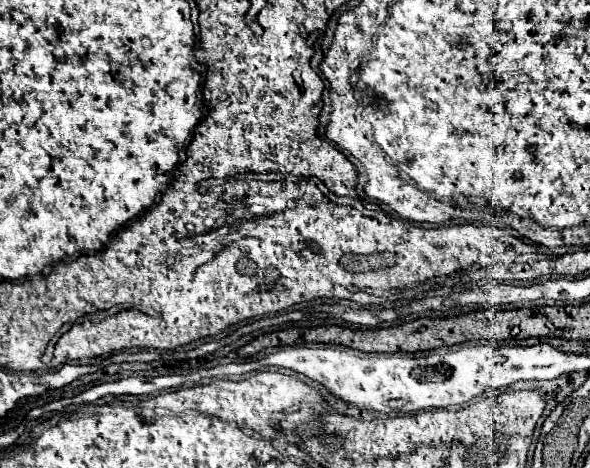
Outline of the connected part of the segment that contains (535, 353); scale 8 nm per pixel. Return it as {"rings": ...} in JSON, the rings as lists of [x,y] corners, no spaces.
{"rings":[[[465,343],[459,349],[435,349],[421,357],[399,357],[399,355],[355,357],[341,347],[291,347],[279,353],[271,353],[257,363],[225,365],[221,371],[223,375],[243,375],[249,371],[257,371],[265,365],[287,367],[297,373],[303,373],[323,383],[329,391],[333,391],[347,403],[353,403],[363,409],[375,409],[381,413],[389,411],[423,413],[433,409],[467,407],[469,403],[481,401],[481,391],[501,389],[511,383],[515,385],[527,383],[525,387],[520,384],[521,388],[515,391],[535,391],[532,389],[532,382],[555,379],[567,373],[567,353],[561,353],[547,343],[539,343],[533,347],[497,347],[497,349],[481,343],[479,345]]]}

